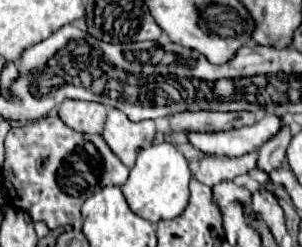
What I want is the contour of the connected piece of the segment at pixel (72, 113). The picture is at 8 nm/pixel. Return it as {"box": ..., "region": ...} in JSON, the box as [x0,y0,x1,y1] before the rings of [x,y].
{"box":[58,100,106,134],"region":[[[64,100],[58,108],[62,122],[82,134],[100,134],[106,120],[106,106],[100,102]]]}

